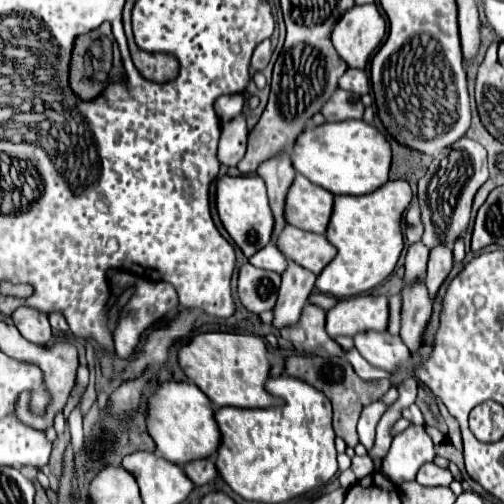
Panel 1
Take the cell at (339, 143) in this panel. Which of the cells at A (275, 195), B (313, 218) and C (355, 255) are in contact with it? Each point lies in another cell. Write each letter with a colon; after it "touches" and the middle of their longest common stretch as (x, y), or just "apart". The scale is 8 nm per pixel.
A: touches (292, 163)
B: touches (317, 184)
C: touches (364, 194)

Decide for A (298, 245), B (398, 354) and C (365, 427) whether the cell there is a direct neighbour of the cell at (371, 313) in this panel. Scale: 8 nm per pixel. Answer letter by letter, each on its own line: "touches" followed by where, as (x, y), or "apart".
A: apart
B: touches (369, 331)
C: apart

